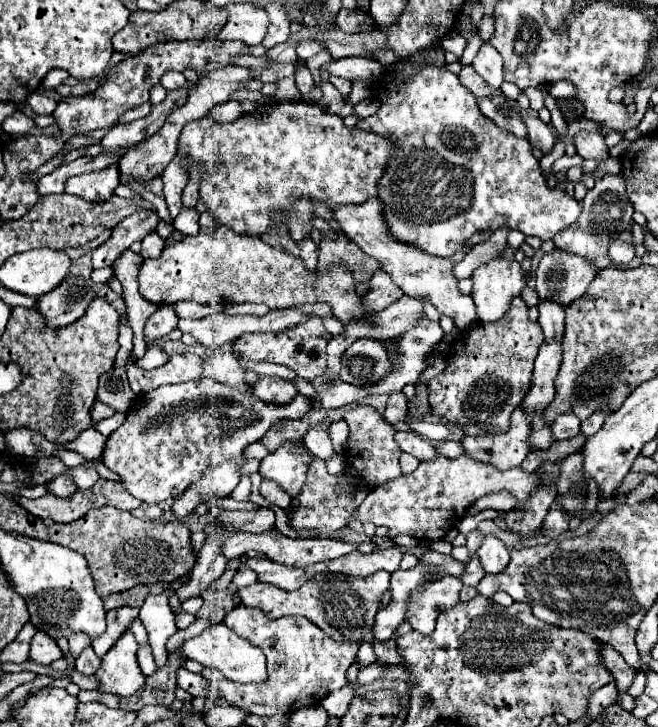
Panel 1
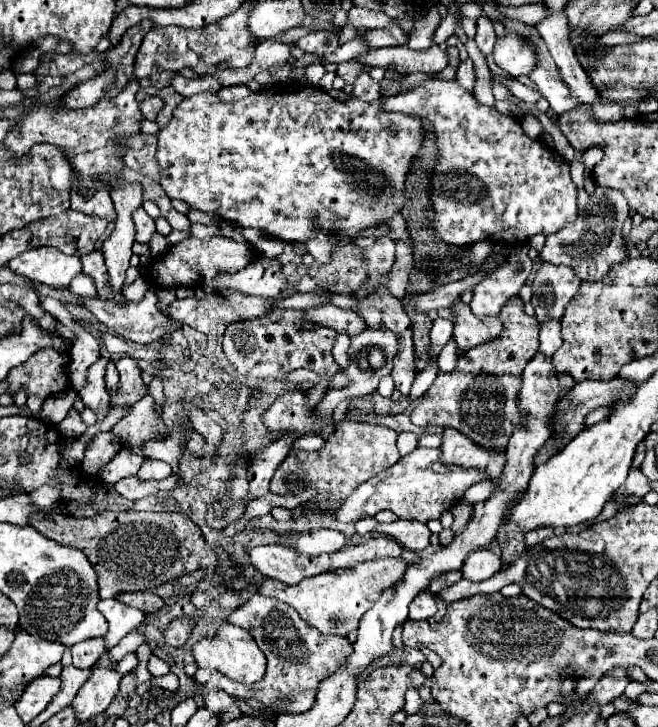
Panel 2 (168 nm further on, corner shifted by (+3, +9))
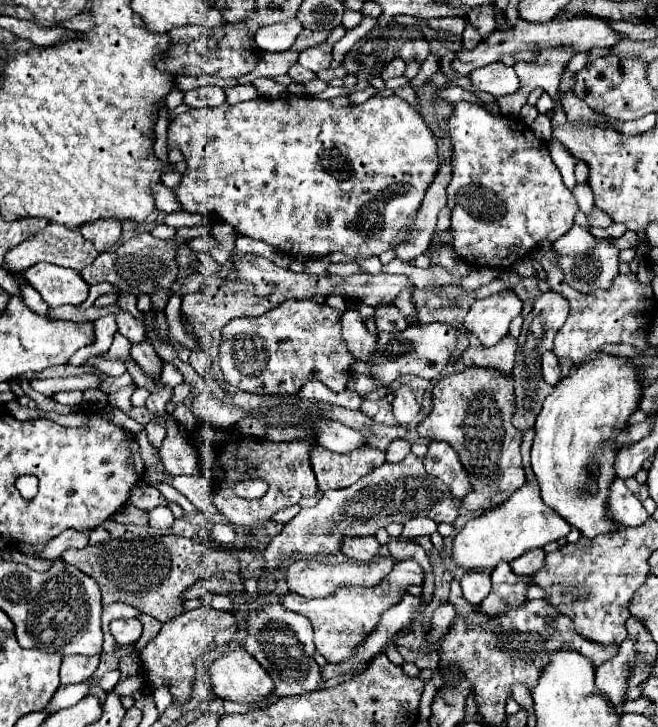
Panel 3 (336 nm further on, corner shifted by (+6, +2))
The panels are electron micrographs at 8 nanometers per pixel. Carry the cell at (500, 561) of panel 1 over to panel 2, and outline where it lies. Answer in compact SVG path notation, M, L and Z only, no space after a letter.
M480 548L466 558L462 566L462 574L472 582L482 582L490 578L494 572L498 572L500 568L502 568L502 558L494 554L490 548Z

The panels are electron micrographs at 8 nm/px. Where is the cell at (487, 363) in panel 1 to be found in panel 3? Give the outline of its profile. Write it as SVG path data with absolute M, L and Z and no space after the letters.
M465 369L443 377L433 389L433 411L417 427L419 435L431 441L449 443L465 471L473 489L461 499L469 511L487 511L507 501L523 483L521 437L511 423L515 413L515 397L511 377L499 377L495 369Z

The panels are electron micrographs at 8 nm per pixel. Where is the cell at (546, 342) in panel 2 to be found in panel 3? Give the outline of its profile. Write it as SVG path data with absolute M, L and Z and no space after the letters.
M545 353L543 355L543 363L541 363L541 373L545 383L549 385L557 385L561 381L561 369L557 363L557 357L553 353Z

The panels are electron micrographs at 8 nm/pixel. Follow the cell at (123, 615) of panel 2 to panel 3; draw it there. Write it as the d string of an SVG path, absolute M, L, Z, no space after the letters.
M117 619L117 621L111 621L111 625L109 625L109 631L115 637L119 647L137 643L137 639L141 637L141 629L143 629L143 625L139 619Z

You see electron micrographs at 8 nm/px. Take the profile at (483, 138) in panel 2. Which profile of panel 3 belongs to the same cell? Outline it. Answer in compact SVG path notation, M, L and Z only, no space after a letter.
M459 101L453 105L453 115L449 119L449 131L451 131L451 145L453 145L453 179L447 187L447 197L449 197L449 207L451 207L451 229L453 229L453 249L457 251L457 255L467 261L473 267L497 267L497 269L507 269L513 267L515 261L519 261L521 257L525 257L527 253L531 253L539 243L549 241L555 243L559 237L563 237L571 227L573 227L573 217L579 209L575 195L563 185L561 181L561 173L557 169L557 165L551 161L549 151L545 141L537 139L535 133L521 121L521 119L511 119L511 117L495 117L491 115L487 109L469 103L469 101Z

